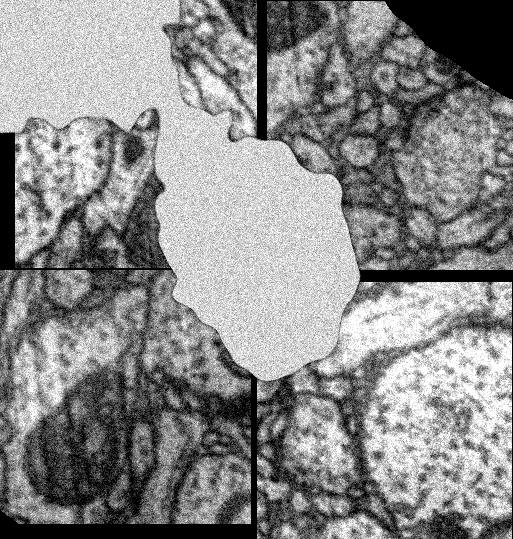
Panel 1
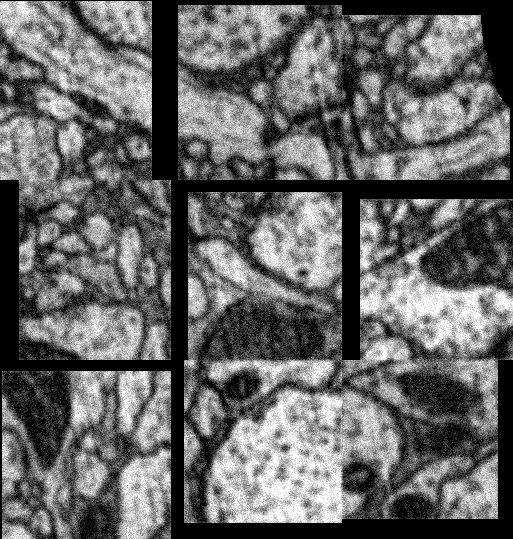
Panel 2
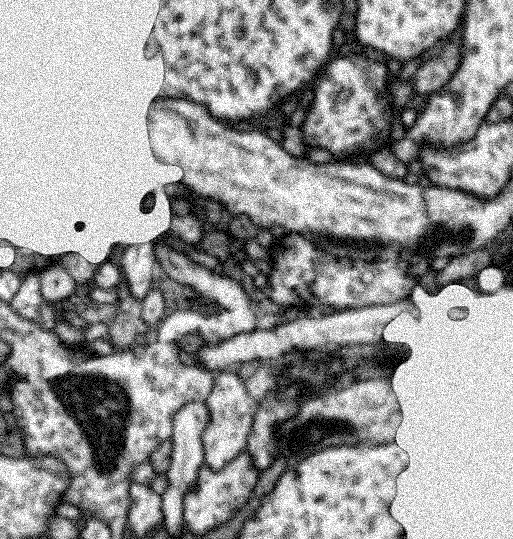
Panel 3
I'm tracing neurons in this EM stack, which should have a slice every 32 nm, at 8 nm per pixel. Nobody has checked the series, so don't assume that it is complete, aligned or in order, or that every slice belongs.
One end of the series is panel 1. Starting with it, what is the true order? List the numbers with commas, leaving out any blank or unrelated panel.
1, 2, 3

